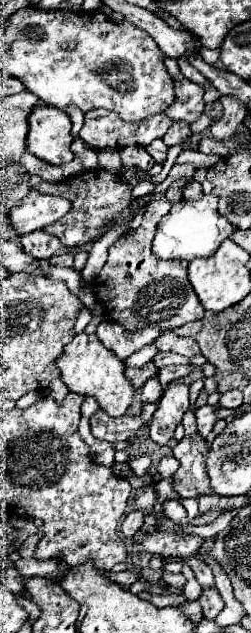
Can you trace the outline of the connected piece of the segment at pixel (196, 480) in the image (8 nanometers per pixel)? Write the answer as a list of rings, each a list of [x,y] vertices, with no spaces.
[[[190,425],[190,437],[184,437],[176,447],[172,447],[172,455],[180,461],[180,469],[172,475],[172,489],[180,497],[212,495],[204,463],[208,445],[194,429],[196,425]]]

